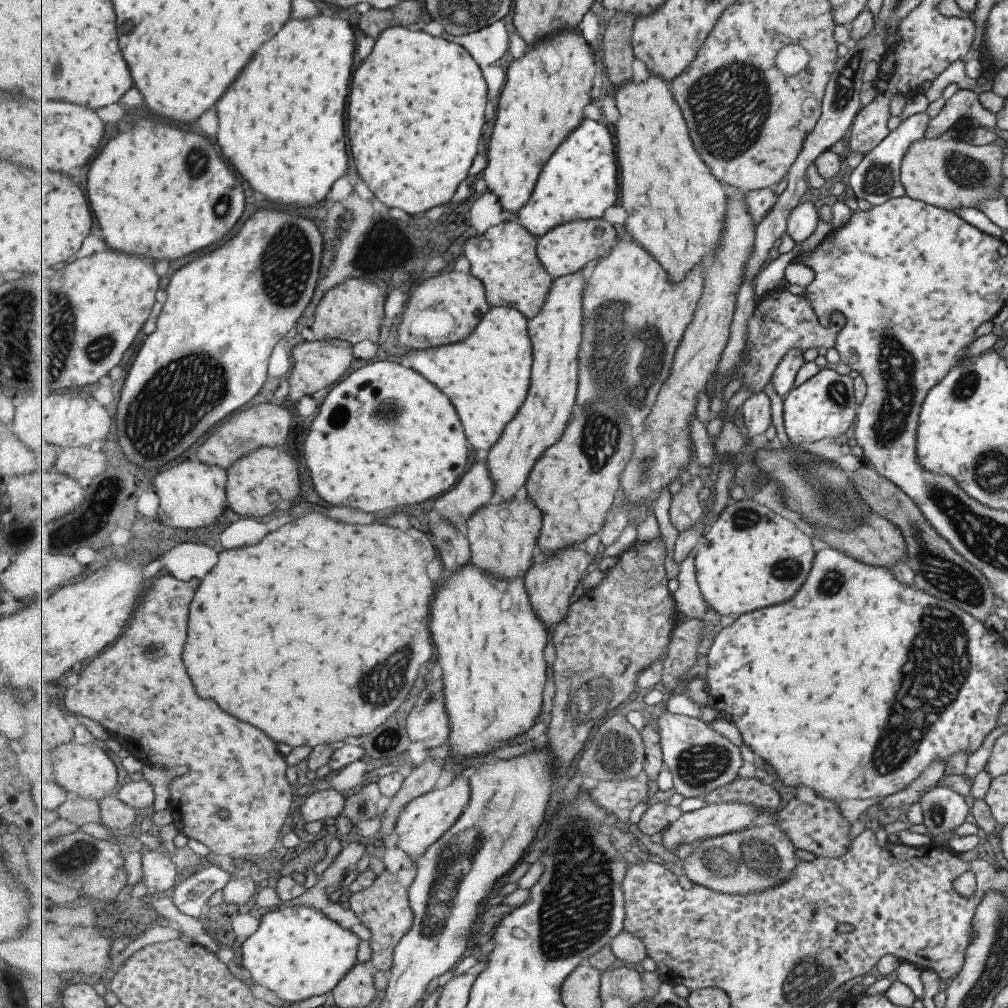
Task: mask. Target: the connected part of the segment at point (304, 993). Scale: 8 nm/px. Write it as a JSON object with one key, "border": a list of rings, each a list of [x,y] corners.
{"border":[[[305,904],[305,906],[289,906],[271,909],[262,916],[259,930],[242,944],[243,967],[249,971],[251,981],[273,990],[281,1000],[288,1004],[303,1002],[313,996],[323,996],[338,987],[339,982],[357,966],[357,948],[361,938],[343,924],[338,924],[325,917],[320,910]]]}

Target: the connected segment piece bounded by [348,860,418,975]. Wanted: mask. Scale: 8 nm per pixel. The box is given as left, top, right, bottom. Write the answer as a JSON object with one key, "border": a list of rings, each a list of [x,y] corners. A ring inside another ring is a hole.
{"border":[[[412,860],[411,864],[410,869],[401,868],[394,874],[385,870],[381,875],[375,877],[374,882],[368,888],[352,894],[348,905],[352,908],[353,913],[359,916],[359,921],[371,928],[373,940],[370,942],[372,948],[370,960],[379,971],[383,971],[386,975],[393,968],[395,950],[415,924],[410,890],[417,876],[417,860]]]}

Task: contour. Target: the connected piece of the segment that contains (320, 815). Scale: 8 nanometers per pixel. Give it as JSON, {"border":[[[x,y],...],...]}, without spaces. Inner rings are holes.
{"border":[[[334,787],[307,796],[302,805],[302,818],[308,823],[341,816],[347,806],[347,798],[343,797]]]}

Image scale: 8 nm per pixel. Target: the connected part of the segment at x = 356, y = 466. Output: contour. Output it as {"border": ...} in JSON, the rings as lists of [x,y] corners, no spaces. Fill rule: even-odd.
{"border":[[[397,360],[377,361],[369,365],[357,368],[353,372],[339,381],[331,389],[329,396],[320,406],[320,411],[310,424],[308,435],[306,436],[305,458],[307,458],[308,468],[312,476],[315,490],[319,498],[333,504],[351,504],[355,510],[363,510],[365,513],[373,513],[379,510],[397,510],[403,506],[413,506],[419,502],[425,502],[429,498],[441,497],[450,491],[457,480],[467,472],[469,466],[469,442],[465,438],[465,429],[462,423],[462,417],[459,416],[458,409],[455,408],[453,401],[437,385],[434,385],[426,376],[415,369],[405,368]]]}

